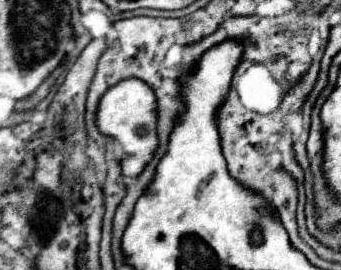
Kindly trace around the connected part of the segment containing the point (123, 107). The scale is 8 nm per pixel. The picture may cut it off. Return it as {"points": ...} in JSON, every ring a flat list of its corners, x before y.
{"points":[[122,80,100,98,96,110,96,128,100,134,120,142,124,150,124,158,120,160,122,176,136,178,158,146,156,116,152,108,154,108,154,92,150,92,150,88,142,84,142,80]]}

